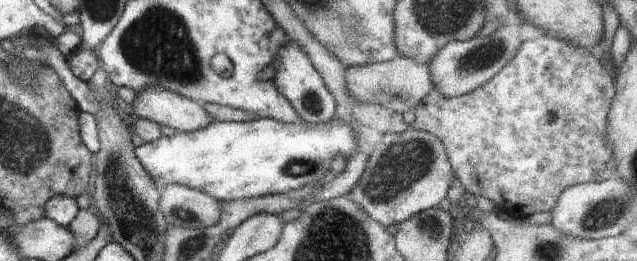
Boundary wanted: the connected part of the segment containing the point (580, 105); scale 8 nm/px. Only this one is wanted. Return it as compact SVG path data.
M547 35L521 42L514 57L493 78L490 78L483 86L476 88L458 97L445 97L433 89L413 109L415 120L413 128L434 134L444 144L449 164L454 175L459 179L464 190L474 197L483 196L496 204L498 212L508 213L512 217L524 218L535 212L547 211L553 208L558 196L567 187L577 183L592 183L605 181L607 178L616 178L615 163L612 160L612 151L606 139L606 126L608 114L613 97L616 93L614 76L603 66L601 59L594 51L588 51L584 47L574 47L564 40L560 41Z

